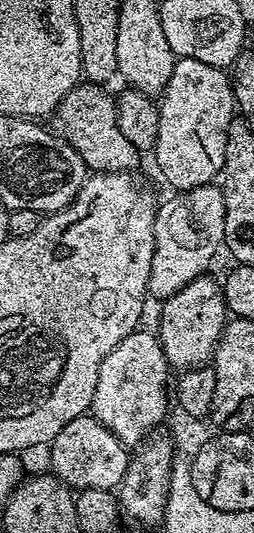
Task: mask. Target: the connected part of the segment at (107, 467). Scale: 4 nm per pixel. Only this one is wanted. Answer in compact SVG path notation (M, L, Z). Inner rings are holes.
M91 413L74 417L74 421L70 421L70 425L62 428L62 433L52 439L50 450L51 474L73 489L93 487L112 491L119 488L130 458L129 448L118 441L118 437L114 437L114 433L110 433L110 429L106 429L106 425L102 425L102 421L98 421Z

